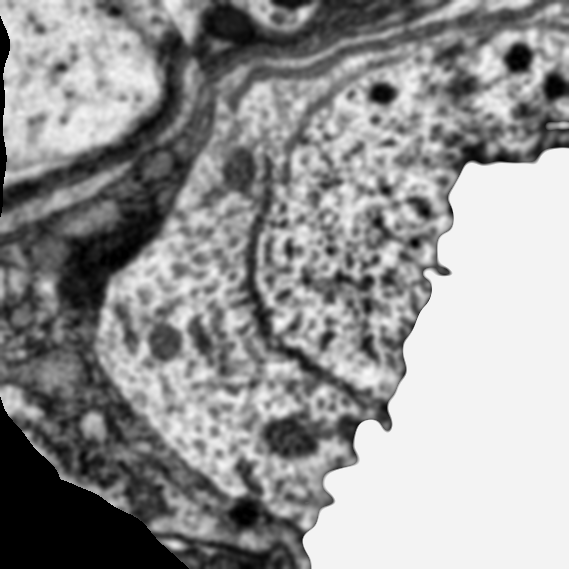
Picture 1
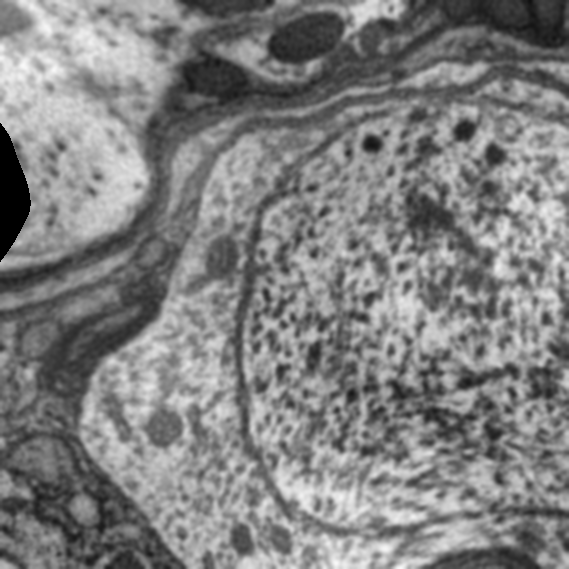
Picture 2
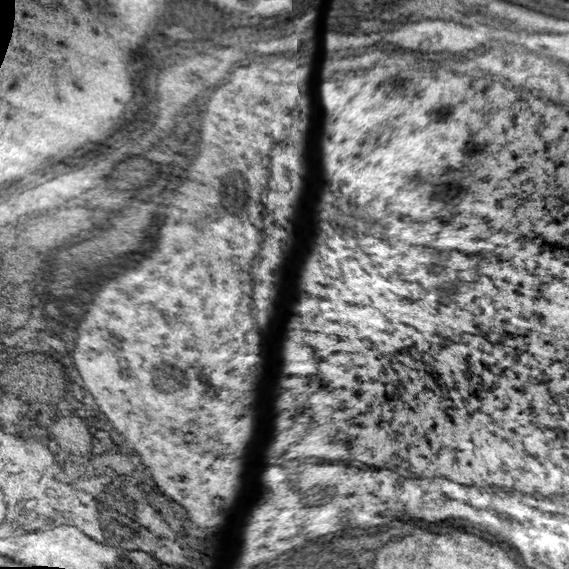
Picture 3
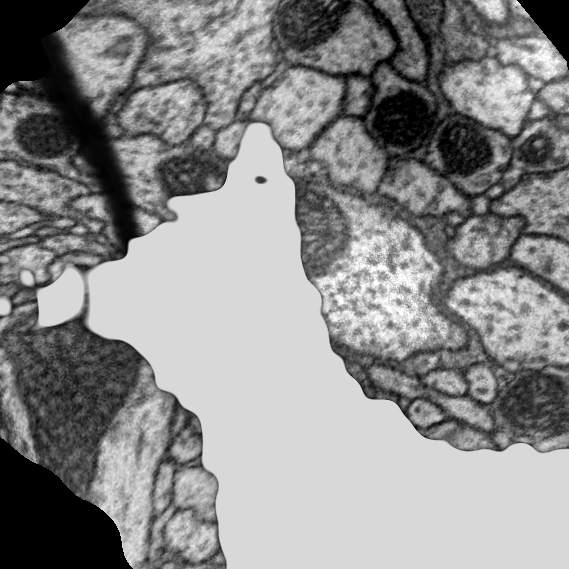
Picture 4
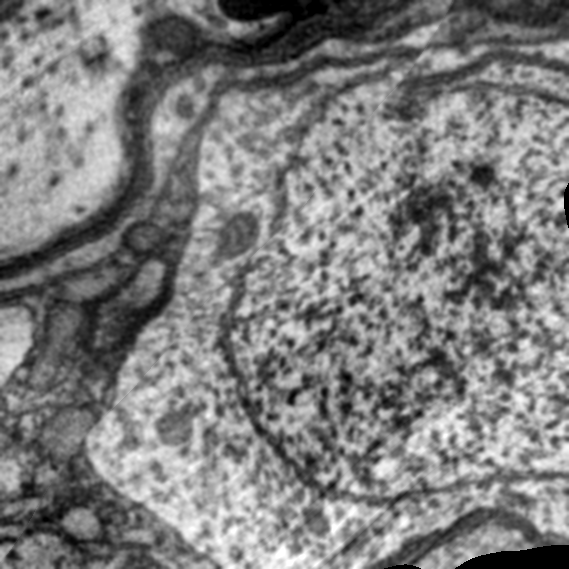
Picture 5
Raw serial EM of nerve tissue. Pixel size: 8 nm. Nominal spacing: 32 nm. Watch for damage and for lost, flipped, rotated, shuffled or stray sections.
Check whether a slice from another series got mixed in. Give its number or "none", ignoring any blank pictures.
4

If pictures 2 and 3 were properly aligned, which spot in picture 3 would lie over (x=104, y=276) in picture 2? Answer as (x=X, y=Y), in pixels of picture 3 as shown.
(x=62, y=199)

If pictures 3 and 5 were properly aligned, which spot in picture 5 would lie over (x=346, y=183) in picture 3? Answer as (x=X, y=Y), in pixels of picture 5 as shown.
(x=416, y=176)

